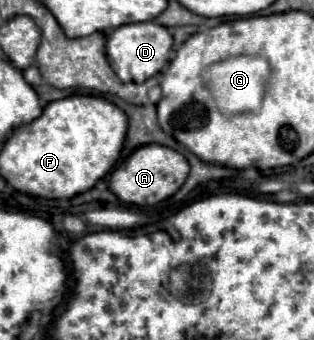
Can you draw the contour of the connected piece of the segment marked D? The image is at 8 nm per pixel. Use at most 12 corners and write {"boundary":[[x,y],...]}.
{"boundary":[[156,22],[110,32],[106,54],[122,82],[158,74],[172,50]]}

